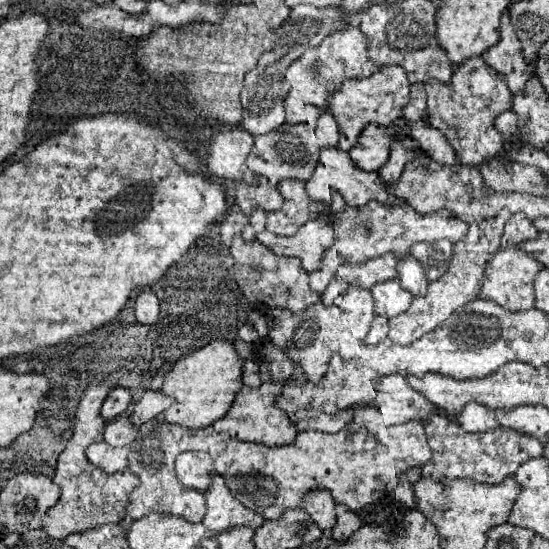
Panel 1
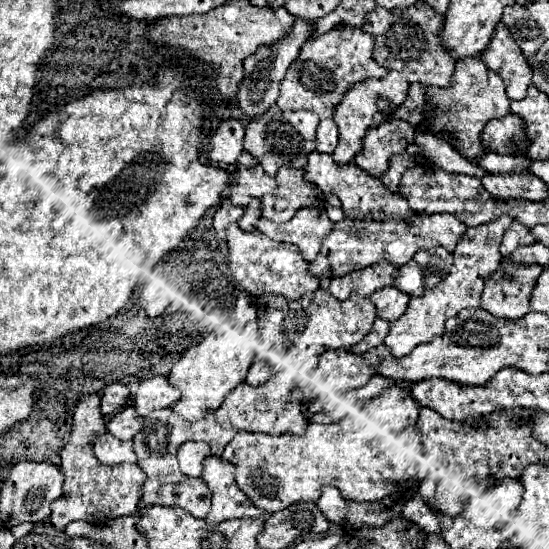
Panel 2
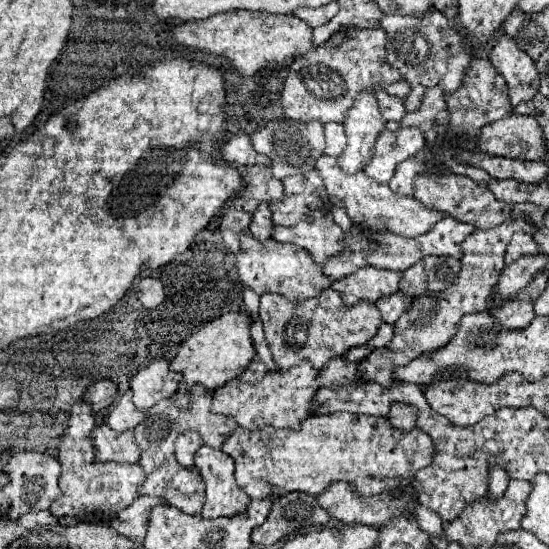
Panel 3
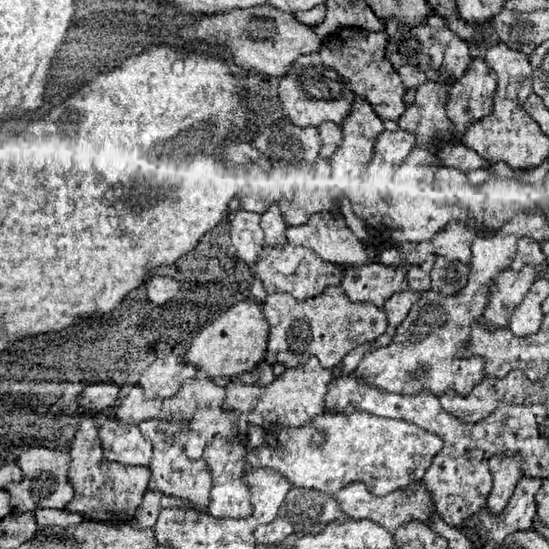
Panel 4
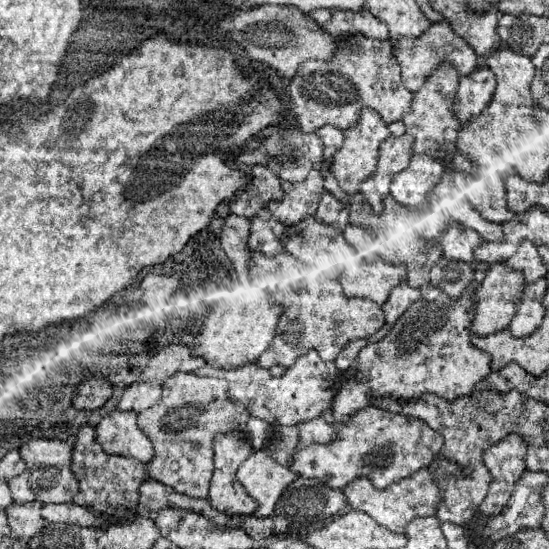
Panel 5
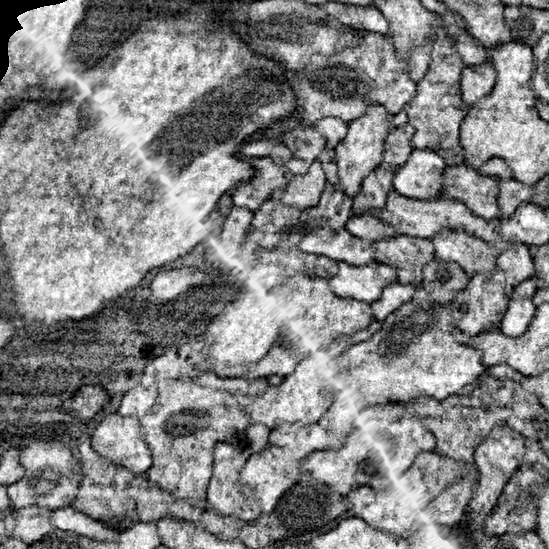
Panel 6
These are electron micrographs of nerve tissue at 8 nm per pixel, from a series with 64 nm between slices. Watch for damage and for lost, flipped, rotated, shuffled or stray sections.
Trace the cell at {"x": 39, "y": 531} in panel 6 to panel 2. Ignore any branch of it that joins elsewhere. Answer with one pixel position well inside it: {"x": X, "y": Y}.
{"x": 2, "y": 542}

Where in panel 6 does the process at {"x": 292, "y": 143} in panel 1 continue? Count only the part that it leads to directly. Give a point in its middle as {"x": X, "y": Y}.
{"x": 305, "y": 144}

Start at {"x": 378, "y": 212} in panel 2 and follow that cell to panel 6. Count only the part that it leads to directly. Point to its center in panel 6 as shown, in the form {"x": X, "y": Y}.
{"x": 418, "y": 218}

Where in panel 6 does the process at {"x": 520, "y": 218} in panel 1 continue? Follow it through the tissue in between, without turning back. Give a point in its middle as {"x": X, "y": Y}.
{"x": 517, "y": 264}

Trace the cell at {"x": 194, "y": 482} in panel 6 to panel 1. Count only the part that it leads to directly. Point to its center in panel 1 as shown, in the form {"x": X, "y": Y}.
{"x": 152, "y": 455}

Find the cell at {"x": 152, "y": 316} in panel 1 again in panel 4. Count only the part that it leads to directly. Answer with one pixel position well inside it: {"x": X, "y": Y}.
{"x": 161, "y": 291}

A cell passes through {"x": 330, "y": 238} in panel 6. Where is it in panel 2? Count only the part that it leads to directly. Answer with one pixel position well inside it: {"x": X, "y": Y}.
{"x": 308, "y": 229}

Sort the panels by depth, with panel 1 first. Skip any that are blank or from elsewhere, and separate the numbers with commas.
1, 2, 3, 4, 5, 6

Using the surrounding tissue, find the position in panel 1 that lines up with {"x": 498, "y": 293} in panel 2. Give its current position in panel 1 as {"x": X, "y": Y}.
{"x": 500, "y": 288}

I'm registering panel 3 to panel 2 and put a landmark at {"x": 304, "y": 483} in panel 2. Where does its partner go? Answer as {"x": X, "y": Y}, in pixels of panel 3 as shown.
{"x": 299, "y": 479}

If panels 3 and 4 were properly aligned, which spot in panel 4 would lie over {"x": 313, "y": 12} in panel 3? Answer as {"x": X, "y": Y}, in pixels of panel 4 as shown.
{"x": 306, "y": 11}

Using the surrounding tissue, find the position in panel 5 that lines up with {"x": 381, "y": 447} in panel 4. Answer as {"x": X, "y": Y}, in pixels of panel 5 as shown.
{"x": 380, "y": 443}

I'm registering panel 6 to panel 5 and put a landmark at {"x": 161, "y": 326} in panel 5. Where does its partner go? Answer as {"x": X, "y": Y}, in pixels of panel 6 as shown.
{"x": 160, "y": 336}

